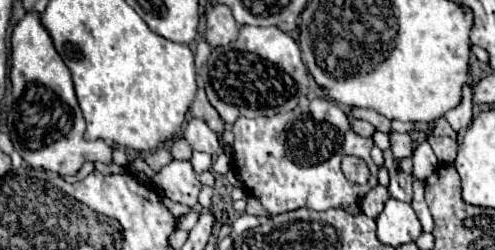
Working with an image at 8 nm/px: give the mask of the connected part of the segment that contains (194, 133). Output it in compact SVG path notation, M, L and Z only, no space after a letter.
M192 117L186 123L184 139L192 145L194 151L204 151L204 153L210 153L210 155L220 155L222 153L222 145L218 141L218 135L202 119Z

